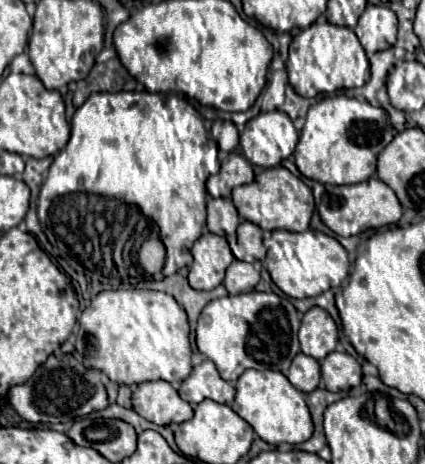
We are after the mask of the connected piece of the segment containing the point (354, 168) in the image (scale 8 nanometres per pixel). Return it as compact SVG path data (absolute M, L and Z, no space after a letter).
M344 94L326 96L316 102L300 132L294 161L302 176L322 184L358 184L376 172L376 160L394 138L394 128L384 108Z

